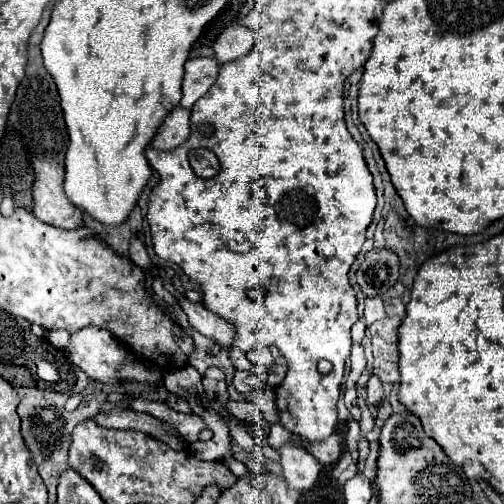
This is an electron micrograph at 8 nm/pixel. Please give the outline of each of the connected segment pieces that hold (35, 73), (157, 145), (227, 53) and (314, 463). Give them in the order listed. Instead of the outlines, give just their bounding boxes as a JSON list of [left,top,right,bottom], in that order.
[[8,46,84,230],[150,106,190,150],[214,24,256,64],[280,440,322,490]]

